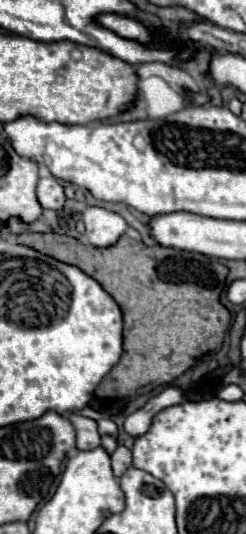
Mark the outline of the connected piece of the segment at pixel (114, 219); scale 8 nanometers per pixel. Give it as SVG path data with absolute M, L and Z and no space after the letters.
M87 207L83 211L83 223L85 223L85 233L89 243L99 249L117 243L117 239L127 229L127 223L121 215L101 207Z

